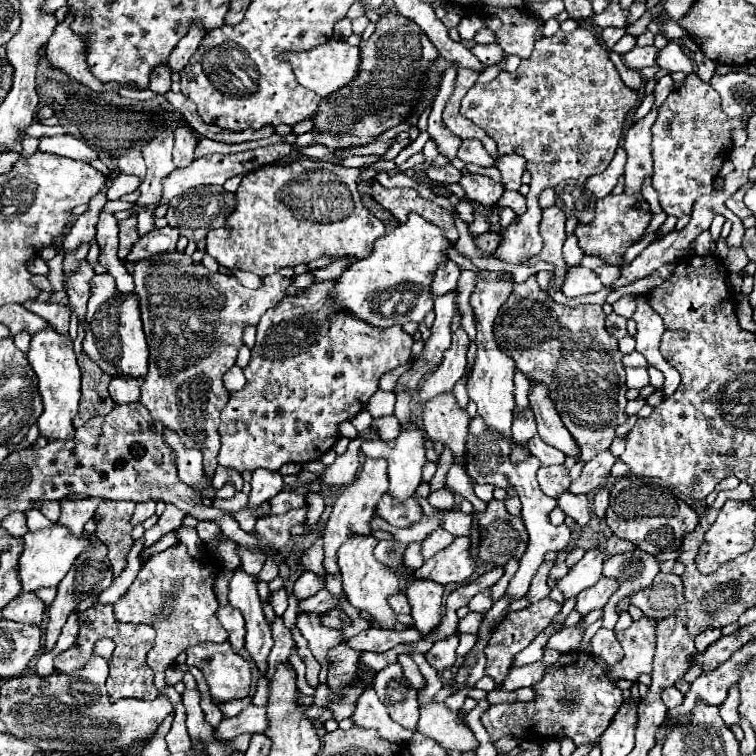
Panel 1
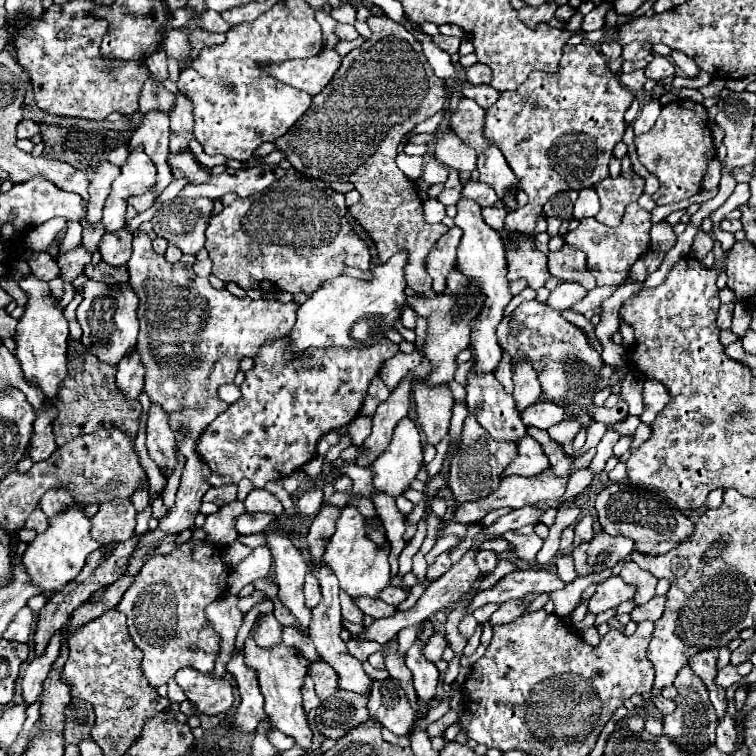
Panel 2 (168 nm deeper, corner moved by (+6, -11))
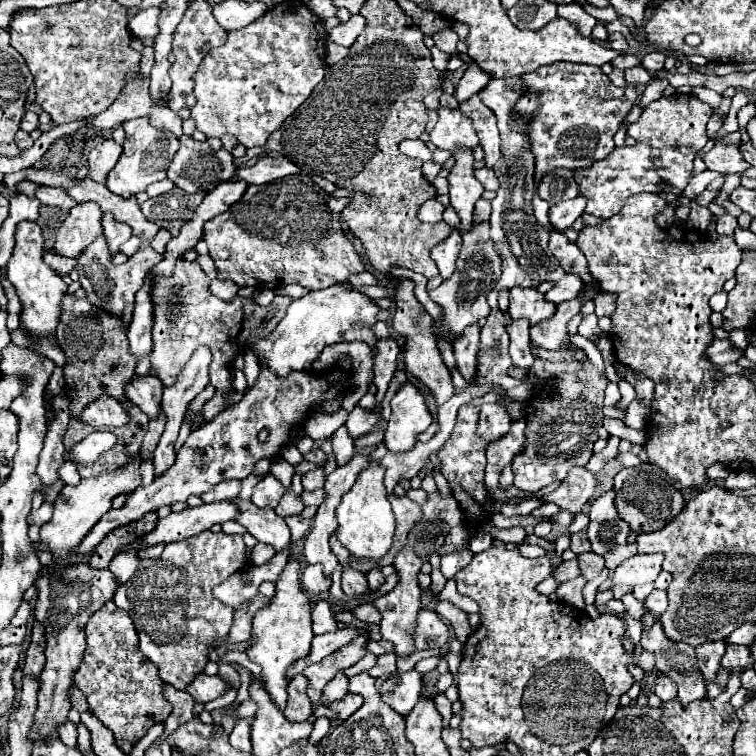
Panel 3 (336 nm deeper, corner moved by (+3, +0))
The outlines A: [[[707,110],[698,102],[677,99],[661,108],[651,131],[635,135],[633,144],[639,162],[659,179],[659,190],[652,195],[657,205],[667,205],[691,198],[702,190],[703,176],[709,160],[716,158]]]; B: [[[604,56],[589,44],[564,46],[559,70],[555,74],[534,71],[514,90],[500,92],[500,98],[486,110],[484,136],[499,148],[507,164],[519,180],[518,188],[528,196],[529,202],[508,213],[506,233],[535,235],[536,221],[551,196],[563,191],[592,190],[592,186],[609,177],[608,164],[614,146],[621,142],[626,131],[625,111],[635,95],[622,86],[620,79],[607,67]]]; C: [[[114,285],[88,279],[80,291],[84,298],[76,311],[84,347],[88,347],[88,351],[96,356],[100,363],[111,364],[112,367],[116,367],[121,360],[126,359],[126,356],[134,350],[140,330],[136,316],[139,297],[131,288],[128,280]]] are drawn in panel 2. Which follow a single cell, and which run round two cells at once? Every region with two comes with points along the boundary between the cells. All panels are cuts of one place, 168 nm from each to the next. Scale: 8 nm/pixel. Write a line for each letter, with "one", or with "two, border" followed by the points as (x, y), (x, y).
A: one
B: one
C: one

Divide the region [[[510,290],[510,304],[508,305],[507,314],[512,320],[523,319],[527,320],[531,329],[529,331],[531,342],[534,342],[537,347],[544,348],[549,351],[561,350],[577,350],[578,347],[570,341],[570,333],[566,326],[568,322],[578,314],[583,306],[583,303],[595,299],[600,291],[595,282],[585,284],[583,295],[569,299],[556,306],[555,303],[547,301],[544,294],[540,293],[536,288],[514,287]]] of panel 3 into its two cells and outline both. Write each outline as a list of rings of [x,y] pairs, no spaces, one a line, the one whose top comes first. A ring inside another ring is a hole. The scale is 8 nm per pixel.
[[[595,282],[585,284],[583,295],[569,299],[556,306],[556,313],[549,320],[544,320],[541,324],[531,326],[529,331],[531,342],[537,347],[549,351],[577,350],[578,347],[570,341],[570,333],[566,326],[568,322],[578,314],[583,303],[595,299],[599,288]]]
[[[514,287],[510,290],[507,314],[512,320],[527,320],[531,326],[549,320],[556,313],[556,304],[547,301],[536,288]]]

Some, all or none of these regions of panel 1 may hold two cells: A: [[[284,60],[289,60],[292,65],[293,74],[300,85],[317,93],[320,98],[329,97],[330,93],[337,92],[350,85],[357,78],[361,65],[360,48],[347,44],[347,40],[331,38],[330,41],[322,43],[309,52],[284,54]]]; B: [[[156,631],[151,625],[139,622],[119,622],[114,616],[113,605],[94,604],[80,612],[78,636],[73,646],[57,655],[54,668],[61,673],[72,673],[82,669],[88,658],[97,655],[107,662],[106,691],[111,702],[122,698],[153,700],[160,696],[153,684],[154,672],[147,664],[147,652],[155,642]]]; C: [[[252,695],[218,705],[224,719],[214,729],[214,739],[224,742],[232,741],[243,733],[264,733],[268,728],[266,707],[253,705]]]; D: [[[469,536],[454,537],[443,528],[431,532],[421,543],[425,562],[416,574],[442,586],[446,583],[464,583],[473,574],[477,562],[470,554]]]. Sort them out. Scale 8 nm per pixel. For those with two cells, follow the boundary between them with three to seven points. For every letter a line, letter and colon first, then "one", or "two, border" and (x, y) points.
A: one
B: two, border (94, 653), (95, 642), (99, 638), (109, 638), (115, 646), (107, 663)
C: two, border (251, 703), (236, 715), (224, 718)
D: two, border (454, 537), (446, 547), (425, 560)

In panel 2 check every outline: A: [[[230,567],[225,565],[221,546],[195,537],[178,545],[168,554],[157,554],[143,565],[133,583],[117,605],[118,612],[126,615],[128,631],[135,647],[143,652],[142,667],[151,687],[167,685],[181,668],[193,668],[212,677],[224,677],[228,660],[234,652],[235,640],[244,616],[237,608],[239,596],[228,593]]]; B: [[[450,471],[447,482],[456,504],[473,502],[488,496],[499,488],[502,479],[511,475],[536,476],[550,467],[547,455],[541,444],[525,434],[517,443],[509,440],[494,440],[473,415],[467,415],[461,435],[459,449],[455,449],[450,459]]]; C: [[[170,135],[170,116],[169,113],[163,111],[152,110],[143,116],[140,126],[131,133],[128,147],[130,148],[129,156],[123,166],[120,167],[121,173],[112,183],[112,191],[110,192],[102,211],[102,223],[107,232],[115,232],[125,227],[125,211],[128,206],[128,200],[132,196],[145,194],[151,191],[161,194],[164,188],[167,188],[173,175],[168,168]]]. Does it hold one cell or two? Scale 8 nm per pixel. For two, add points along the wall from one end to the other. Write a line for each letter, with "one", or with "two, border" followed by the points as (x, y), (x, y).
A: two, border (226, 592), (218, 595), (204, 608), (206, 620), (219, 637), (219, 650), (210, 672)
B: two, border (517, 443), (516, 456), (502, 470), (501, 477)
C: two, border (130, 149), (139, 144), (154, 165), (155, 182), (150, 190)

